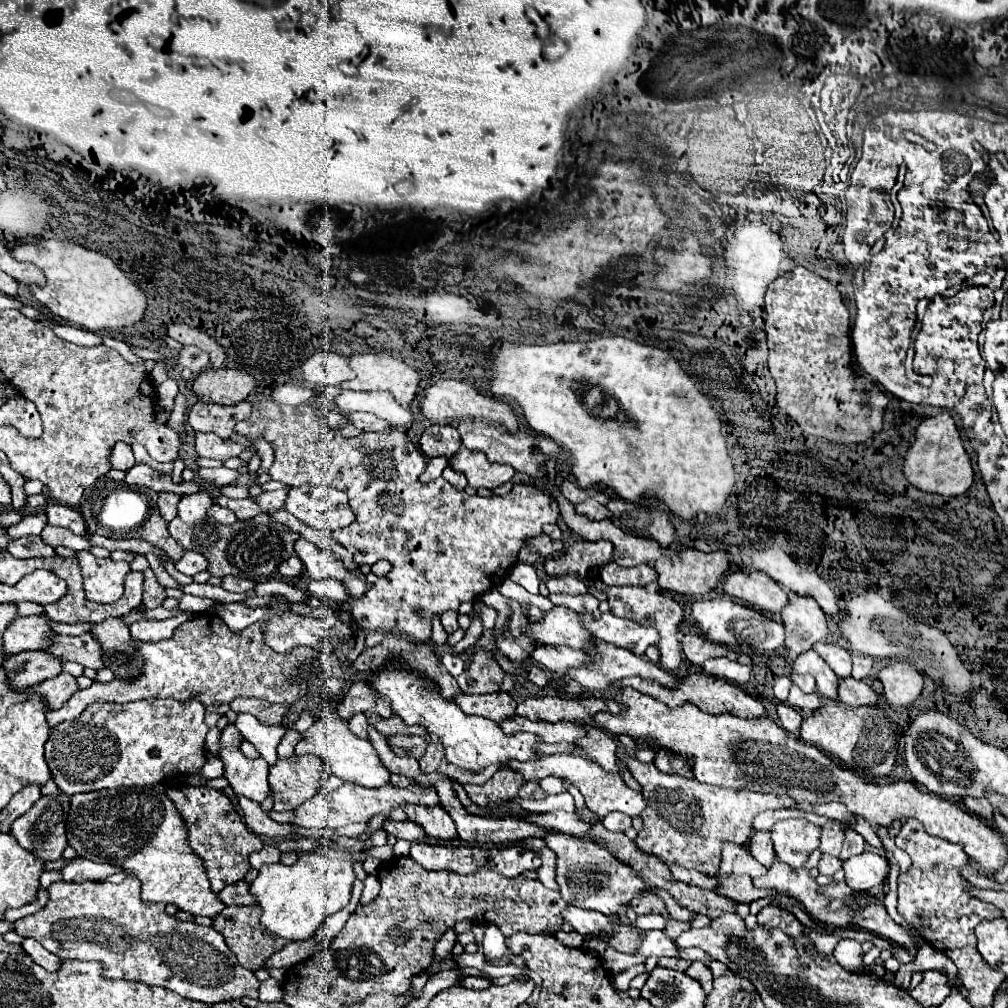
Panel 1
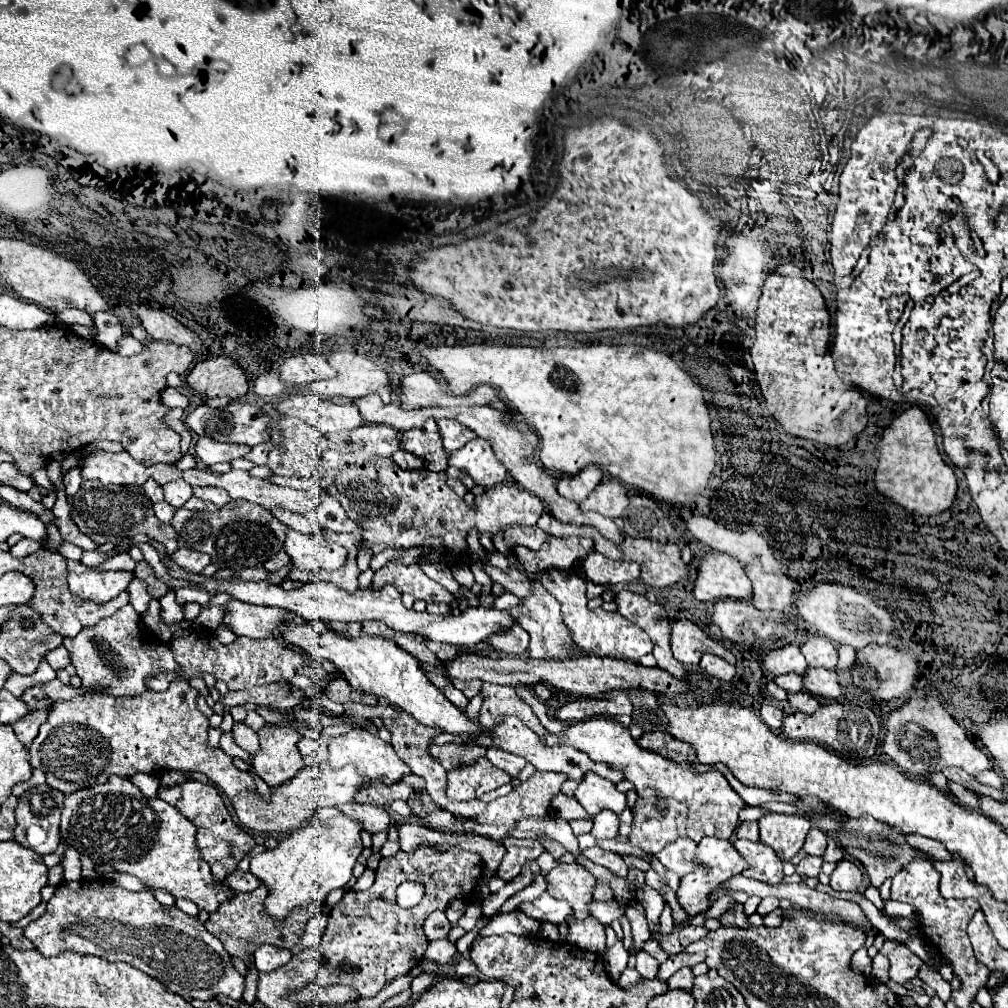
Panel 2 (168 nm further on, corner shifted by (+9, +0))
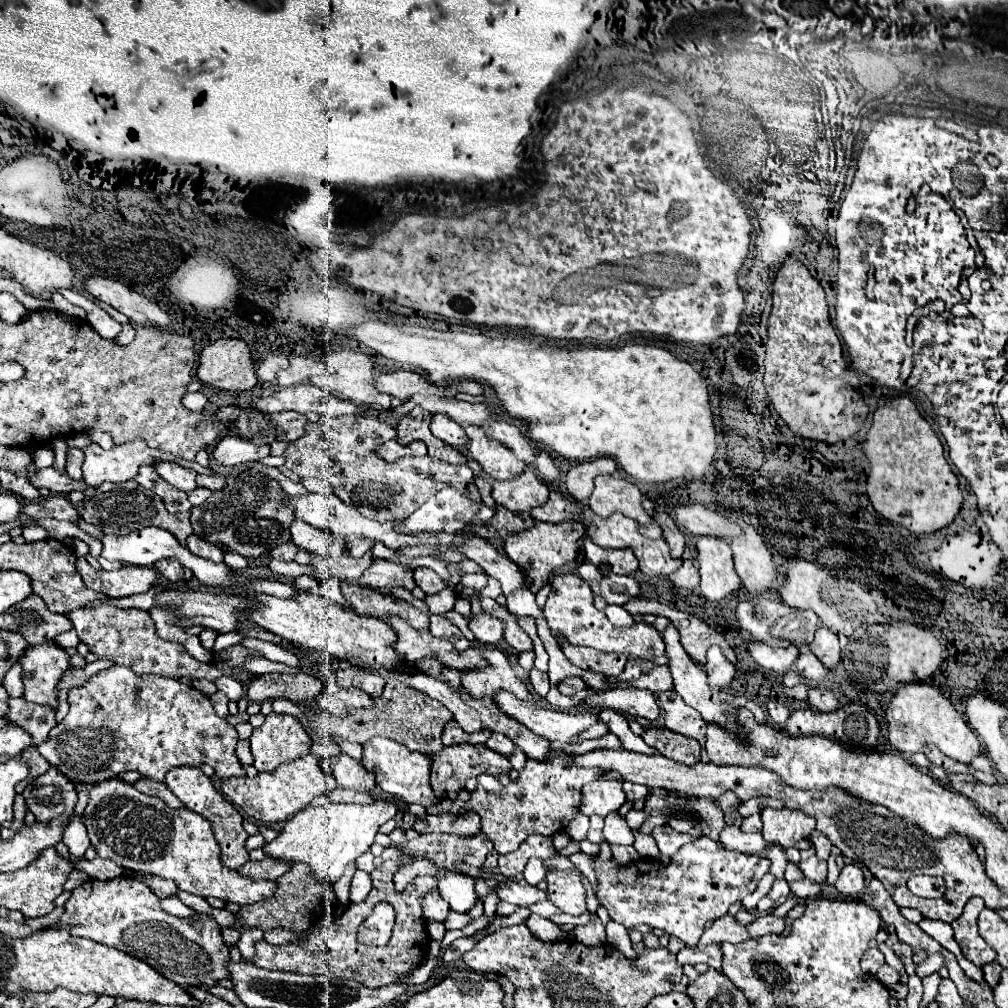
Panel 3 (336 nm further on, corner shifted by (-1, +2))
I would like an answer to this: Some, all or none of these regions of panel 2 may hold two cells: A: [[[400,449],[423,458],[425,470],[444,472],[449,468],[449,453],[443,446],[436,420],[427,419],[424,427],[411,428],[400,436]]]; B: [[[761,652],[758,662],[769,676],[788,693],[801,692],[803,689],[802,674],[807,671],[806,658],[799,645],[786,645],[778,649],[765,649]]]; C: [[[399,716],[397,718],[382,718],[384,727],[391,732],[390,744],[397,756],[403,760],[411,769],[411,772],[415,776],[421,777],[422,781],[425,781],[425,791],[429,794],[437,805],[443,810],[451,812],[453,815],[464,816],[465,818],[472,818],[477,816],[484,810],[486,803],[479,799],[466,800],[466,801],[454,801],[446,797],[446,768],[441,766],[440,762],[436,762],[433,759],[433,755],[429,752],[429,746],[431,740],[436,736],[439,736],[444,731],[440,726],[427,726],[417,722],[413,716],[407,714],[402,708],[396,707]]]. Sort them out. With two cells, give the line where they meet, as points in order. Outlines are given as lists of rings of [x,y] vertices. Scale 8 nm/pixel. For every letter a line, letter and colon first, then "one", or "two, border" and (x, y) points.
A: one
B: two, border (801, 676), (790, 672), (776, 675), (773, 678)
C: one

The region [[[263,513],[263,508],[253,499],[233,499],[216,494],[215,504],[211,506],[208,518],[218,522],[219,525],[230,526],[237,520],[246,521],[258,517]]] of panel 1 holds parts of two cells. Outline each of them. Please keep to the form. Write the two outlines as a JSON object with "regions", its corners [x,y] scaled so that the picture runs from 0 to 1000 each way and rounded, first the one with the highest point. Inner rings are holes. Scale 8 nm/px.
{"regions":[[[[214,490],[213,499],[226,506],[230,506],[235,516],[238,517],[249,516],[249,514],[256,513],[261,509],[261,504],[248,493],[244,495],[231,495]]],[[[215,499],[209,502],[206,514],[216,518],[217,521],[222,522],[228,522],[229,520],[233,520],[233,518],[235,518],[234,511],[232,511],[230,506],[226,506]]]]}

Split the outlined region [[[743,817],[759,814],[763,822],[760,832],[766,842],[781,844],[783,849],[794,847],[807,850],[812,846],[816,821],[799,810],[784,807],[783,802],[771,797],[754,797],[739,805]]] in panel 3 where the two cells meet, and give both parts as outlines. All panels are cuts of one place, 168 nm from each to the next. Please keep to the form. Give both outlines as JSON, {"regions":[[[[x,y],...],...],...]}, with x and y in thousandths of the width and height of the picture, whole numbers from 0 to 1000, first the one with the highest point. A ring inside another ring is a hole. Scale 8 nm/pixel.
{"regions":[[[[748,791],[733,799],[732,806],[737,811],[743,811],[747,808],[756,808],[758,802],[778,802],[777,796],[765,791]]],[[[782,801],[758,802],[754,810],[757,815],[754,826],[760,835],[775,837],[777,842],[786,839],[801,843],[806,839],[806,828],[810,824],[810,814],[806,810]]]]}

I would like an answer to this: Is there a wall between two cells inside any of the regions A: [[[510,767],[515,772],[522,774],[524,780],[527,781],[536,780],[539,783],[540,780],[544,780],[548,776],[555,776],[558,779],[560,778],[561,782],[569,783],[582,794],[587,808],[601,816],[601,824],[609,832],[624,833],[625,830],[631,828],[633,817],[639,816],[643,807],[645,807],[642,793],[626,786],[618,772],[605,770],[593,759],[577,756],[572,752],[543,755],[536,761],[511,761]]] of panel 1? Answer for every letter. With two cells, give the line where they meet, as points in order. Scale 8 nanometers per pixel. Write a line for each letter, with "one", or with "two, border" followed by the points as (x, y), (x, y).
A: two, border (632, 817), (621, 811), (614, 811), (608, 813), (602, 819)

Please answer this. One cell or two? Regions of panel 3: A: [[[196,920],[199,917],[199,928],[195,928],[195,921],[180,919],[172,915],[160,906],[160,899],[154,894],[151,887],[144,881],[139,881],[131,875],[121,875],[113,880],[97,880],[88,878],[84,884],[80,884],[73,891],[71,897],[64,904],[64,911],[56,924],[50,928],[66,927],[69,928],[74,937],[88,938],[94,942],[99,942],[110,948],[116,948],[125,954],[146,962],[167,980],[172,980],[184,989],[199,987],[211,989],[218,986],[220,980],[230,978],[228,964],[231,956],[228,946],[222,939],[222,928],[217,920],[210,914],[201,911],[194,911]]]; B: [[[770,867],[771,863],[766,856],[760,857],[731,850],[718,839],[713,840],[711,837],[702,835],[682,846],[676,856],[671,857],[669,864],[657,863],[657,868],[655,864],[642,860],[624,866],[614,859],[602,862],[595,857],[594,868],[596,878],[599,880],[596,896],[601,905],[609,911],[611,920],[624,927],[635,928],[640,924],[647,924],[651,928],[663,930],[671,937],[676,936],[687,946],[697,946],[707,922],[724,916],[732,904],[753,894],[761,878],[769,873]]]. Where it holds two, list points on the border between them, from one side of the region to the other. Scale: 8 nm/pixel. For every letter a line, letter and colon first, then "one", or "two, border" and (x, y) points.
A: one
B: one

